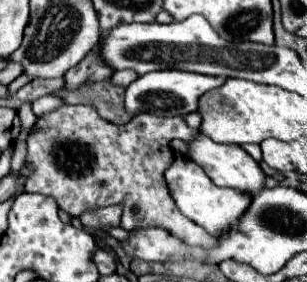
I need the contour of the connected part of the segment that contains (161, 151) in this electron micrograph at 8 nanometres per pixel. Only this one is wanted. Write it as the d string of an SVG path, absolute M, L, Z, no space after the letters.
M65 105L57 111L45 113L37 119L39 131L27 139L27 161L35 165L35 173L27 179L27 193L51 195L63 211L71 217L81 217L85 211L95 211L101 207L123 203L121 227L127 231L145 229L145 227L163 227L171 235L179 237L185 245L211 249L217 245L217 239L211 237L205 229L187 219L175 205L169 187L165 183L165 171L173 161L171 139L192 140L197 131L187 127L183 117L155 117L155 115L137 115L125 125L113 125L97 115L93 107L87 105Z

